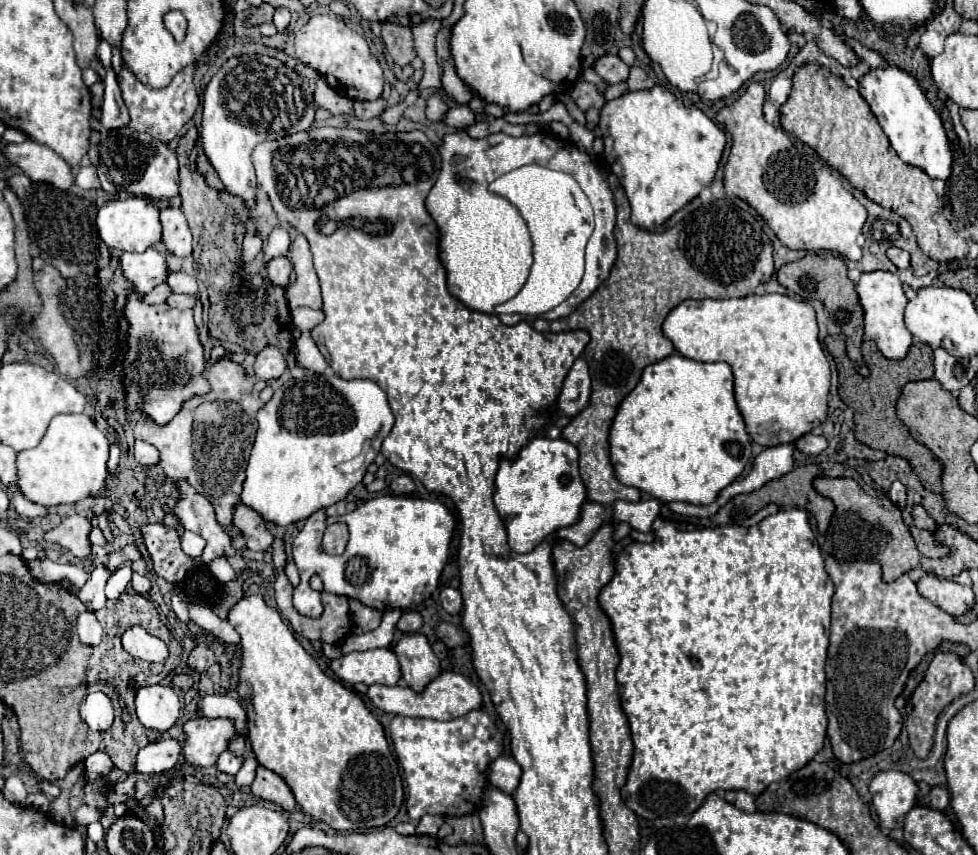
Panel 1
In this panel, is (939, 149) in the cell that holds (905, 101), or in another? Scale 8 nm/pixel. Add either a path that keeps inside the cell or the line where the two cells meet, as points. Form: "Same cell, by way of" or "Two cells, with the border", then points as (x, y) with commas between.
Same cell, by way of (940, 148)

